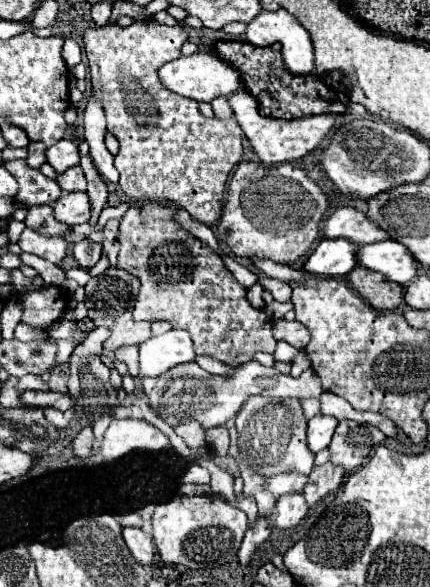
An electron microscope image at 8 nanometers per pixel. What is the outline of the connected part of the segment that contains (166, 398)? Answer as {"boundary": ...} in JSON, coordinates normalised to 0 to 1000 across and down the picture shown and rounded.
{"boundary":[[[584,613],[549,627],[544,642],[521,646],[512,639],[488,639],[479,635],[460,618],[428,618],[409,622],[409,629],[395,629],[391,635],[372,642],[340,642],[330,646],[335,670],[349,680],[349,693],[358,704],[377,714],[386,714],[391,704],[391,724],[414,727],[423,717],[456,714],[474,734],[493,727],[521,724],[530,714],[540,714],[567,680],[581,673],[614,673],[614,676],[642,676],[642,680],[665,680],[665,676],[740,676],[749,670],[749,656],[740,639],[726,629],[712,629],[693,646],[679,646],[674,639],[651,639],[633,625],[609,625],[598,615]]]}

